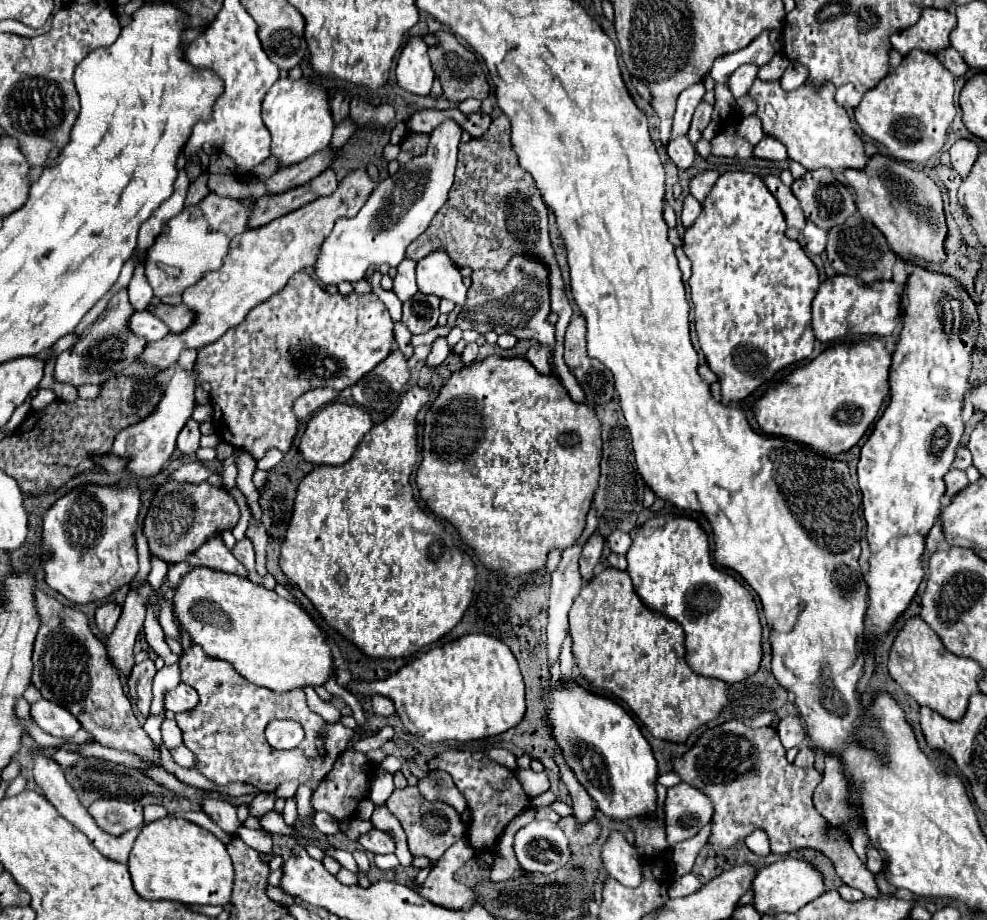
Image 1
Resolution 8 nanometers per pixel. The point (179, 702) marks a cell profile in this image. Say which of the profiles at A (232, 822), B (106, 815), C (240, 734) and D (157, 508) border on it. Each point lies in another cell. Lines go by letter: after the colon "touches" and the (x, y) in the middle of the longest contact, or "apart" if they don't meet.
A: apart
B: apart
C: touches (198, 698)
D: apart

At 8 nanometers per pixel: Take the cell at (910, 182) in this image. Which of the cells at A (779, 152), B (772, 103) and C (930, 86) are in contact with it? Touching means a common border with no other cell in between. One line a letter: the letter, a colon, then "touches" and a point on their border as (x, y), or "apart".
A: apart
B: touches (856, 168)
C: touches (896, 158)

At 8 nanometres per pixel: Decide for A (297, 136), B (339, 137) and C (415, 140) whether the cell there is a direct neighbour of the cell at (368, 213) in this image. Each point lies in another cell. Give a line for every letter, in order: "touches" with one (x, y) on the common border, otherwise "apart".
A: apart
B: apart
C: touches (420, 154)

